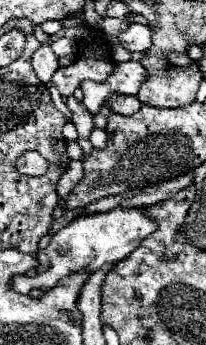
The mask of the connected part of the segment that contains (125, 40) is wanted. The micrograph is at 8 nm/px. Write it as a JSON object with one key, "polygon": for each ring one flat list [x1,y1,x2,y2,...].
{"polygon":[[132,24,126,32,122,32,118,38,112,36,110,46,116,44,116,40,130,52,146,52,152,46,152,30,146,24]]}

